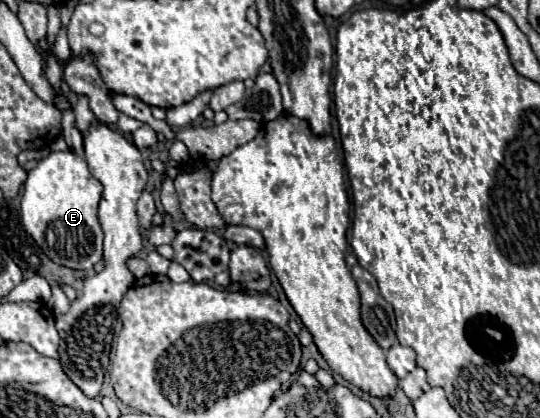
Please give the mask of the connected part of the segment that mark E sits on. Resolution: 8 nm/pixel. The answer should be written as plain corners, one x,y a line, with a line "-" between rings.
52,151
48,157
40,159
38,165
28,171
22,195
22,226
36,241
36,245
58,265
70,269
90,271
102,259
102,229
98,223
98,203
102,197
102,183
92,177
88,165
82,157
68,151

